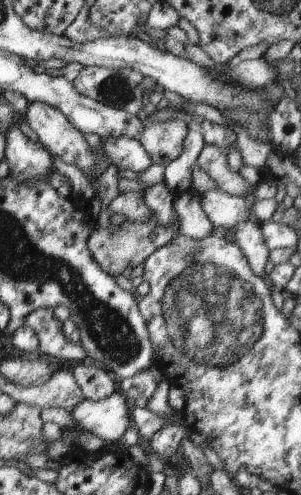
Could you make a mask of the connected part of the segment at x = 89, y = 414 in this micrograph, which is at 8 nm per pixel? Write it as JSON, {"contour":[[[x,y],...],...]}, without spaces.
{"contour":[[[114,392],[107,398],[92,401],[83,399],[71,412],[72,419],[79,431],[87,431],[94,436],[98,436],[104,440],[108,445],[106,450],[119,450],[120,446],[113,445],[123,435],[125,430],[131,425],[130,422],[130,403],[124,400],[120,394]]]}

